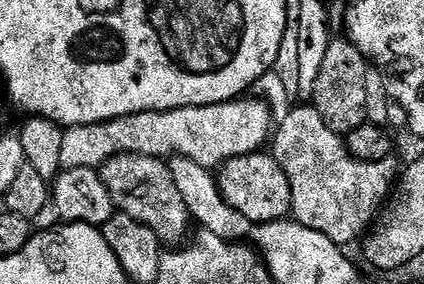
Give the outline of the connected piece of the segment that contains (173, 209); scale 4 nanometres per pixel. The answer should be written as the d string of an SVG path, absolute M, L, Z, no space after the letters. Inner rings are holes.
M124 153L112 157L107 164L101 166L99 172L116 208L150 228L162 246L177 247L186 240L185 232L191 226L189 208L187 203L183 203L183 195L179 195L179 187L175 187L175 179L162 158Z

